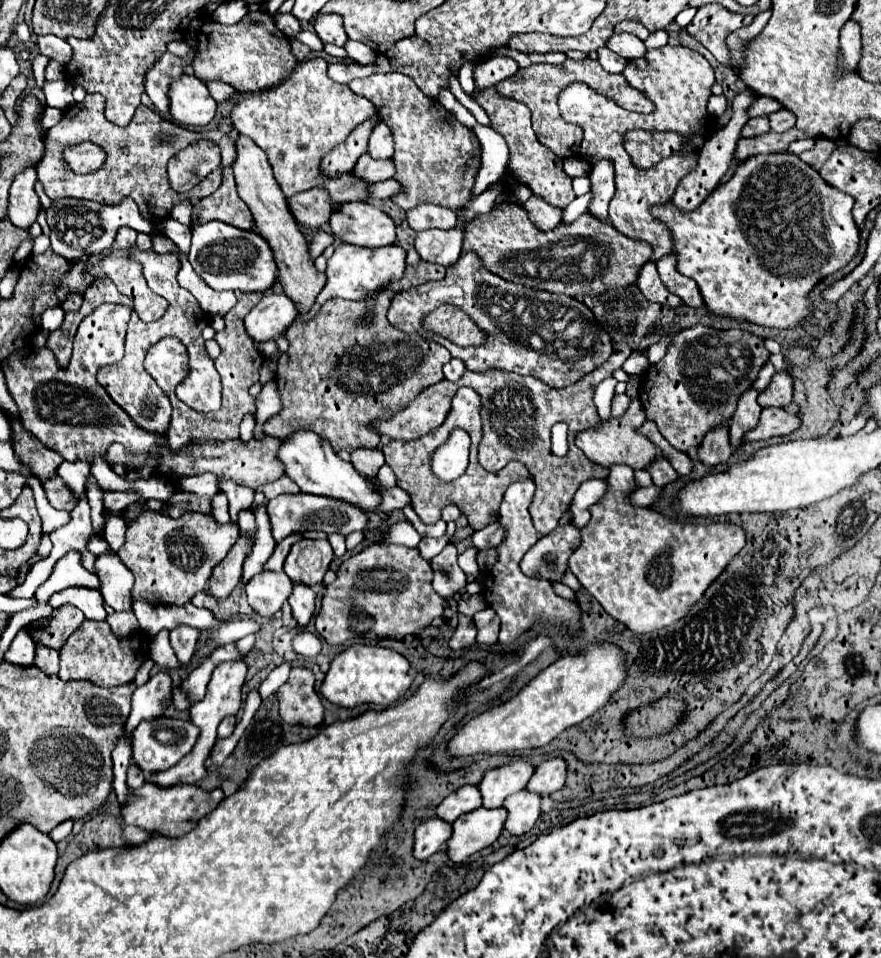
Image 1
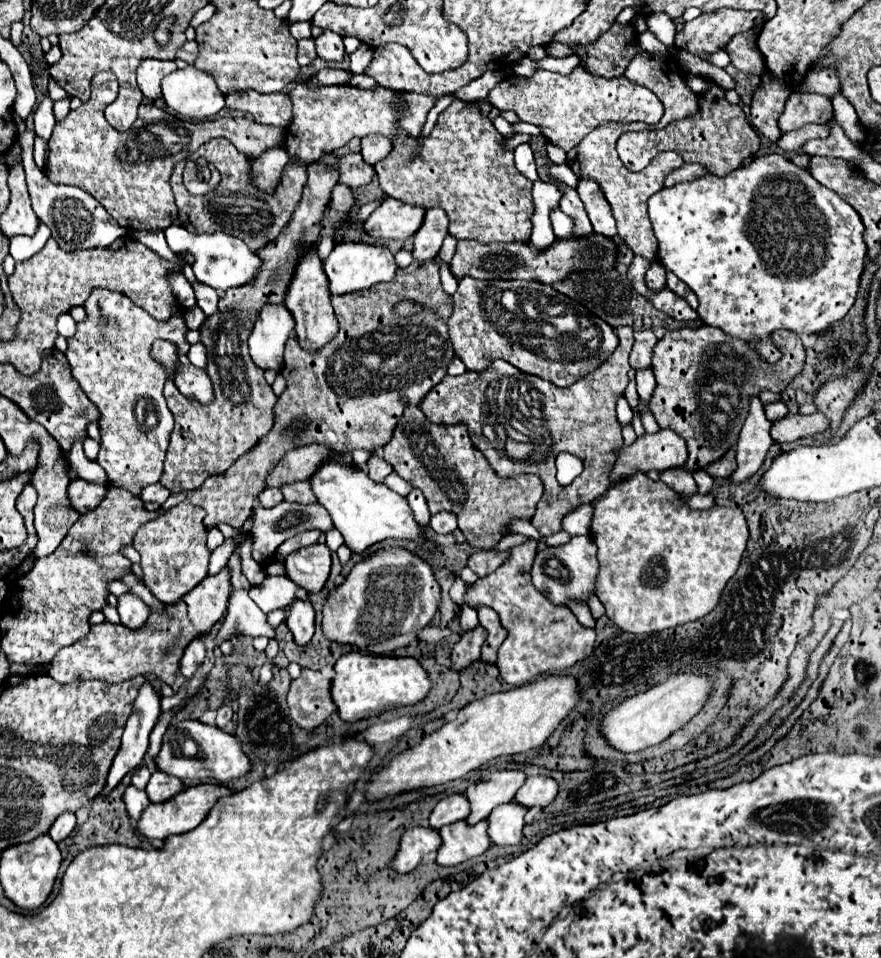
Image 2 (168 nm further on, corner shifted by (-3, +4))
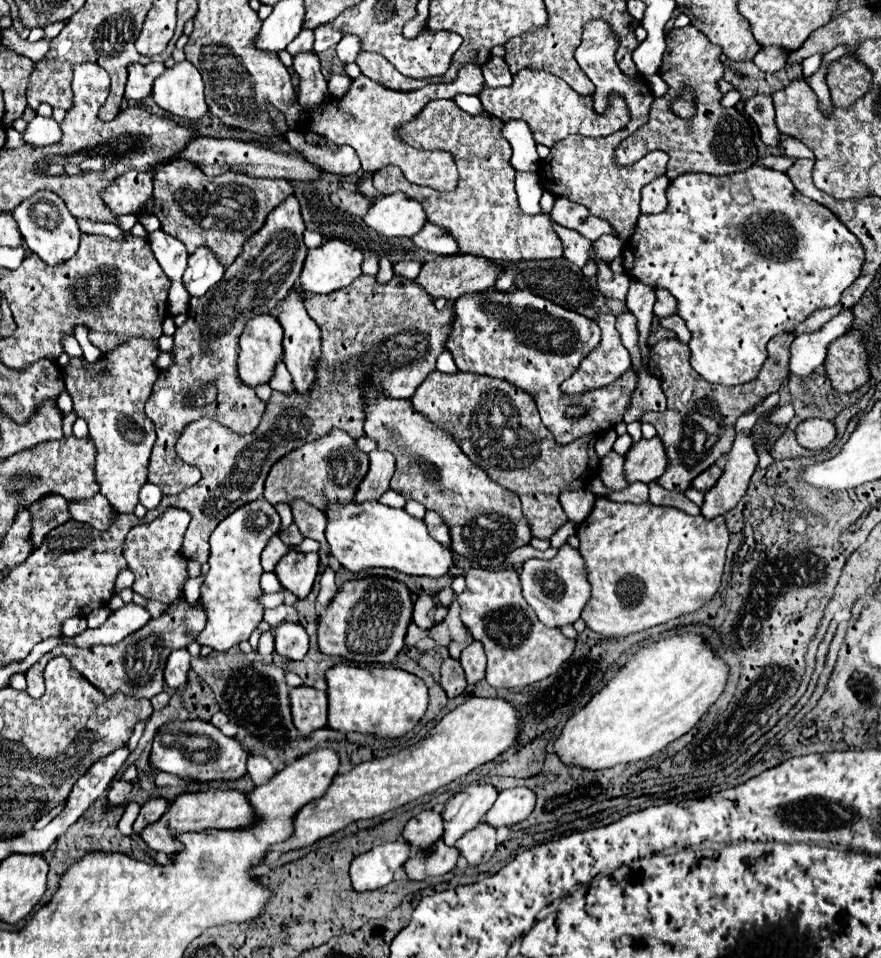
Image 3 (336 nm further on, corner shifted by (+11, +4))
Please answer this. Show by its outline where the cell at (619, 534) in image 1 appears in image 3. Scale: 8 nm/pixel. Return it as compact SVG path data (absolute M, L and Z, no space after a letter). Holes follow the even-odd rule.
M597 498L593 512L577 528L577 538L581 542L579 552L585 560L591 584L591 600L587 602L581 618L593 632L607 638L629 636L639 630L659 626L707 604L721 586L725 550L729 544L729 532L721 516L705 520L701 514L689 516L677 508L653 506L651 502L619 504L605 498Z

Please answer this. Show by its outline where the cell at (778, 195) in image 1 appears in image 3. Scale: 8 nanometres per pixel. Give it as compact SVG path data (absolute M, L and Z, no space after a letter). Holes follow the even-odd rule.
M751 166L745 172L733 174L729 176L709 176L709 174L683 174L677 180L673 180L667 188L667 198L669 198L669 206L667 210L663 210L661 214L641 214L639 222L635 226L635 232L631 234L631 238L627 240L627 248L623 250L623 268L625 274L641 284L647 284L651 288L665 288L669 290L675 300L677 300L677 314L685 320L689 332L691 332L691 366L695 372L699 372L707 382L713 384L723 384L723 386L739 386L745 382L751 382L765 358L767 358L767 342L781 334L781 332L793 332L809 314L813 314L817 308L825 308L825 306L835 306L843 294L845 288L849 288L857 276L861 274L861 266L865 262L865 252L857 240L855 234L851 234L847 230L847 226L843 222L839 222L839 218L825 206L817 204L815 200L803 196L789 180L787 174L777 172L777 170L769 170L763 166ZM731 184L739 184L745 192L751 194L751 202L749 204L737 204L731 196Z

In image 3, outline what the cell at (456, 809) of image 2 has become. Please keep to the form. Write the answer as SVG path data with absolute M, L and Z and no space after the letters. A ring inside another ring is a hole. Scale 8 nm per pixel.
M425 810L413 816L403 830L405 842L411 844L413 850L423 850L423 852L431 850L441 836L443 836L443 820L433 810Z

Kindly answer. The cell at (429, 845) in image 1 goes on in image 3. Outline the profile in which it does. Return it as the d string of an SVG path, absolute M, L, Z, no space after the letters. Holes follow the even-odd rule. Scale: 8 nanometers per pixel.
M399 838L395 842L373 846L369 852L359 854L351 862L351 884L353 890L377 890L393 880L397 868L401 868L411 856L409 844Z

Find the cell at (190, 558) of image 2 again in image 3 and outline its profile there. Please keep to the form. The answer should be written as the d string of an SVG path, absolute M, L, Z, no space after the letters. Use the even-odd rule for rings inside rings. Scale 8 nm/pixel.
M169 508L151 524L139 524L129 530L123 546L123 556L129 562L129 570L135 574L133 592L141 594L147 600L159 600L165 604L173 604L181 596L183 582L187 580L187 560L179 554L179 548L189 520L189 512Z

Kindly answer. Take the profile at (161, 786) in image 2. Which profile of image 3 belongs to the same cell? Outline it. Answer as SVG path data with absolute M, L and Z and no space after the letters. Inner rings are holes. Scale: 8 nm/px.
M151 798L149 802L145 802L145 806L141 808L135 824L133 824L133 832L137 836L141 836L141 830L153 822L157 822L163 814L165 814L165 808L169 808L169 804L163 800L163 798Z

